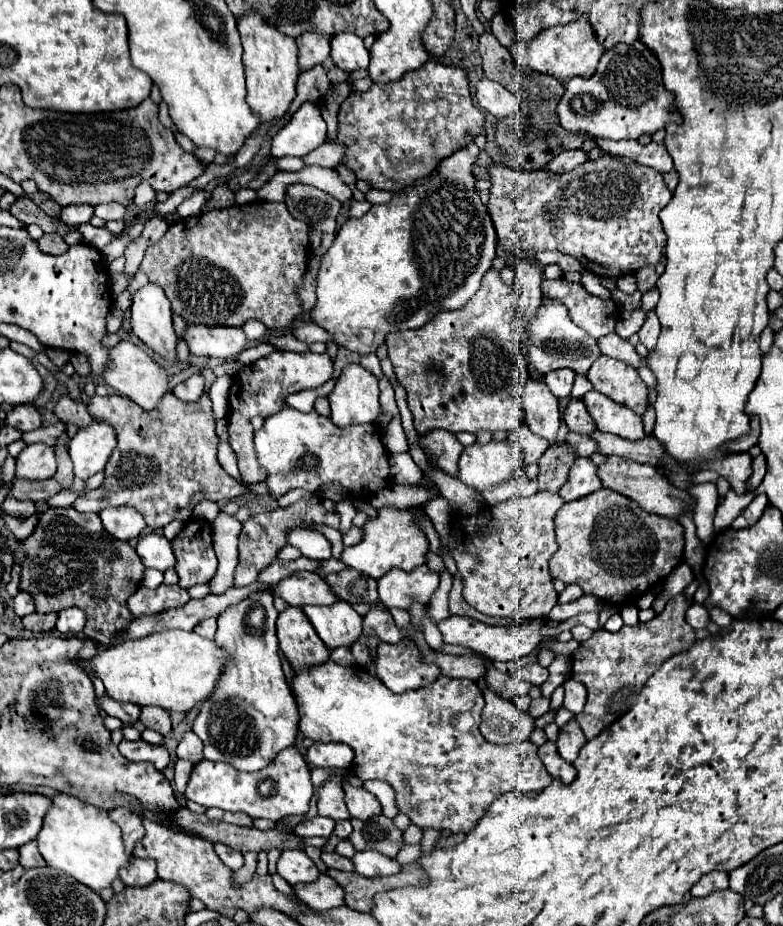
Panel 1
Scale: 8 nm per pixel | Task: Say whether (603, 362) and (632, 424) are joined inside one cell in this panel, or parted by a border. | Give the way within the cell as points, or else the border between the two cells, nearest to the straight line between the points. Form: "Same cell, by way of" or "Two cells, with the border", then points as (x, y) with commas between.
Two cells, with the border (593, 389), (642, 415)

